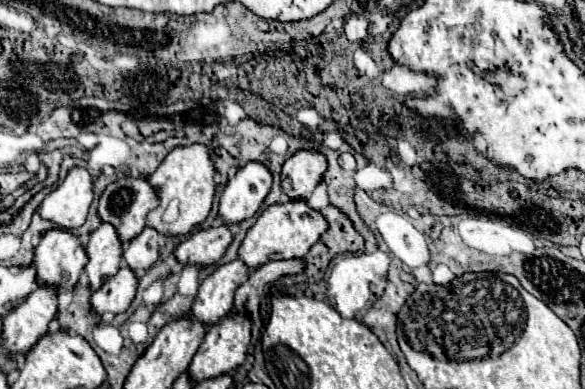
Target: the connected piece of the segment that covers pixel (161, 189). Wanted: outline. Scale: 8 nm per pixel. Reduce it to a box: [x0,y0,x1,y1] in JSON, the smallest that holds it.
[146,145,214,237]

